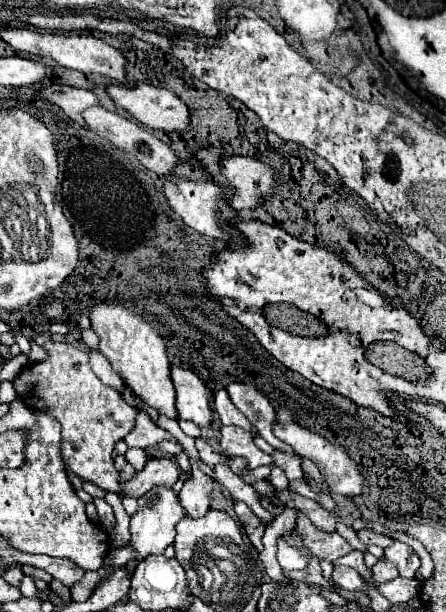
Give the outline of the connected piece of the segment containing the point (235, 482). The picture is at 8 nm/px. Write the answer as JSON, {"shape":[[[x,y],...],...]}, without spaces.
{"shape":[[[216,465],[214,471],[216,471],[218,481],[232,493],[234,499],[244,501],[260,519],[272,521],[272,515],[268,515],[268,511],[264,511],[264,507],[260,505],[260,495],[256,493],[256,489],[252,485],[244,483],[238,475],[234,475],[228,465]]]}

